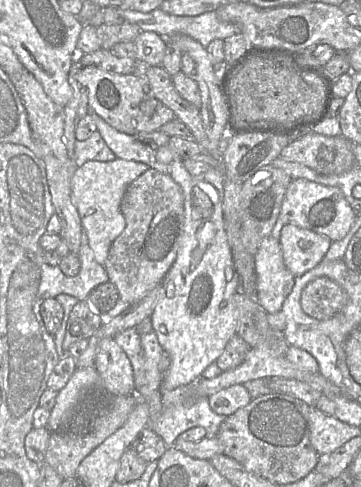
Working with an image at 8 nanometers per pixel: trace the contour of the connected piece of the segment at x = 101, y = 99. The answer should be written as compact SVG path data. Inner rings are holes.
M79 67L76 80L87 89L89 112L98 115L119 132L128 135L151 133L175 118L173 111L161 102L152 116L141 111L140 103L152 97L148 80L142 70L133 74L117 74L97 67Z

